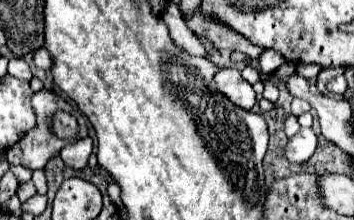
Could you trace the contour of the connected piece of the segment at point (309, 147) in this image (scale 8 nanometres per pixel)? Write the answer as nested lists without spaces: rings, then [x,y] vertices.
[[[299,129],[285,147],[285,157],[293,163],[305,163],[317,149],[317,135],[313,129]]]

